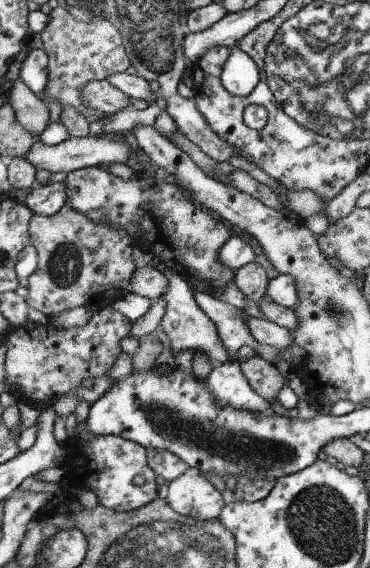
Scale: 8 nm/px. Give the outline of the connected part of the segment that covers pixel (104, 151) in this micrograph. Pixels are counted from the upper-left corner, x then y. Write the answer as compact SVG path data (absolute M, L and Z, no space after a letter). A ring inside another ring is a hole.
M85 136L82 138L69 137L66 140L63 140L59 145L55 146L46 146L39 138L37 138L25 159L31 162L31 165L35 167L36 171L47 169L47 171L50 171L51 173L59 173L59 171L63 171L63 173L71 173L72 171L81 168L107 165L109 163L112 164L117 162L124 164L125 161L127 161L127 165L137 174L142 174L143 170L147 169L147 163L149 163L150 160L143 150L133 151L124 138L109 140L109 137L100 136Z

